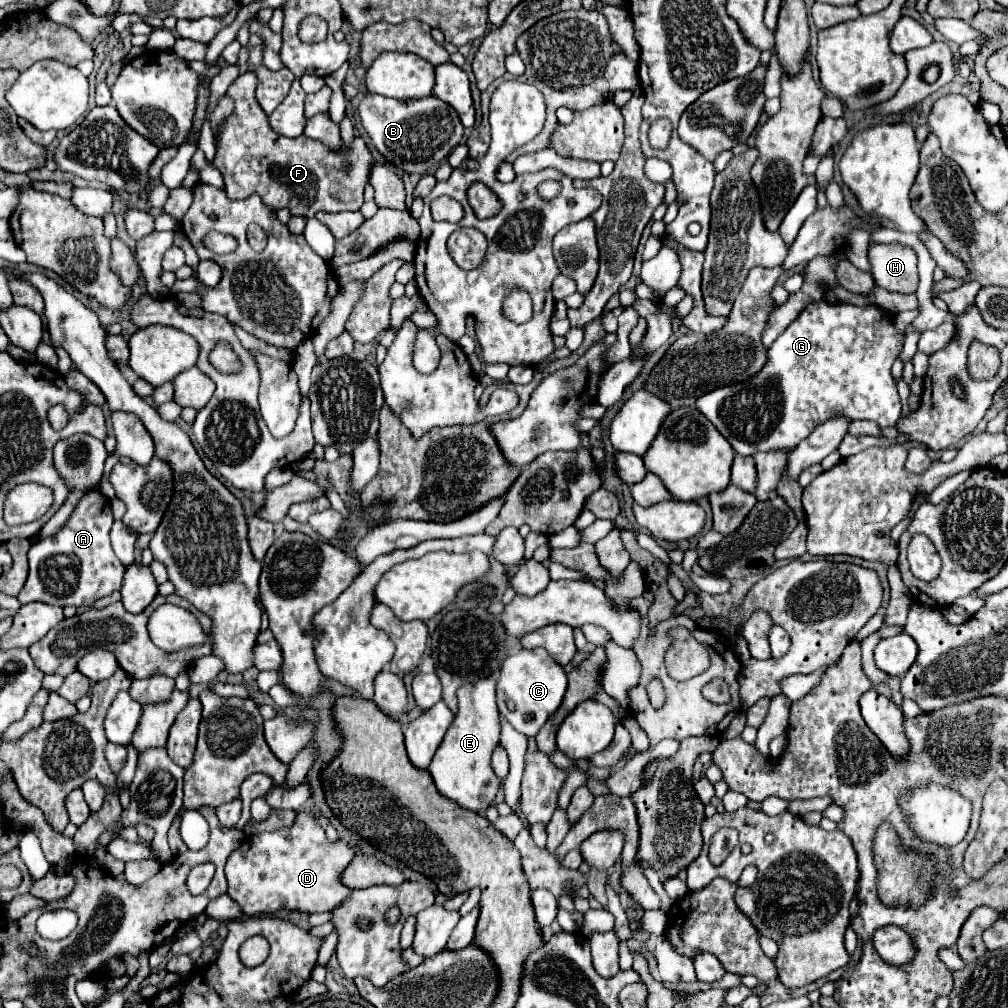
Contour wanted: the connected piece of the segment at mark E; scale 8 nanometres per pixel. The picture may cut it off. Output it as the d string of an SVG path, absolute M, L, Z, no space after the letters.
M480 679L458 691L458 713L444 735L428 771L438 791L470 811L486 811L496 799L502 783L492 769L492 753L500 745L500 711L496 707L496 679Z

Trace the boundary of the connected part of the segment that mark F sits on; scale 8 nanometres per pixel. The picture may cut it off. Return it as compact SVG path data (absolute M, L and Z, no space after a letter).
M244 73L230 87L228 97L234 101L234 111L218 129L214 165L224 175L224 191L228 199L244 199L258 193L274 211L288 207L292 215L316 217L318 211L340 213L358 211L364 203L362 193L368 183L372 155L362 137L356 137L350 151L336 155L316 139L304 135L290 139L270 129L264 109L256 103L256 75Z

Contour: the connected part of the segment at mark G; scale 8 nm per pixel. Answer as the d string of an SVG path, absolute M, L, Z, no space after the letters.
M844 301L810 303L772 343L762 371L744 383L726 385L702 395L696 401L696 407L740 455L754 455L758 451L782 451L790 455L796 443L806 439L820 423L834 415L872 419L880 427L894 427L900 419L902 405L890 369L900 355L902 345L904 333L896 329L896 319L874 303L868 303L868 307L856 307Z

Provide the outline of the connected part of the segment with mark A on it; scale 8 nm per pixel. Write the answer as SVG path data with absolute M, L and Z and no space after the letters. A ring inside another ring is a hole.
M92 489L76 507L72 519L54 535L42 541L36 541L28 553L30 575L22 591L18 593L20 603L48 603L58 607L88 607L94 605L96 599L110 595L120 589L124 565L116 559L110 545L110 527L112 527L112 511L108 499ZM64 555L72 563L48 563L48 559Z

